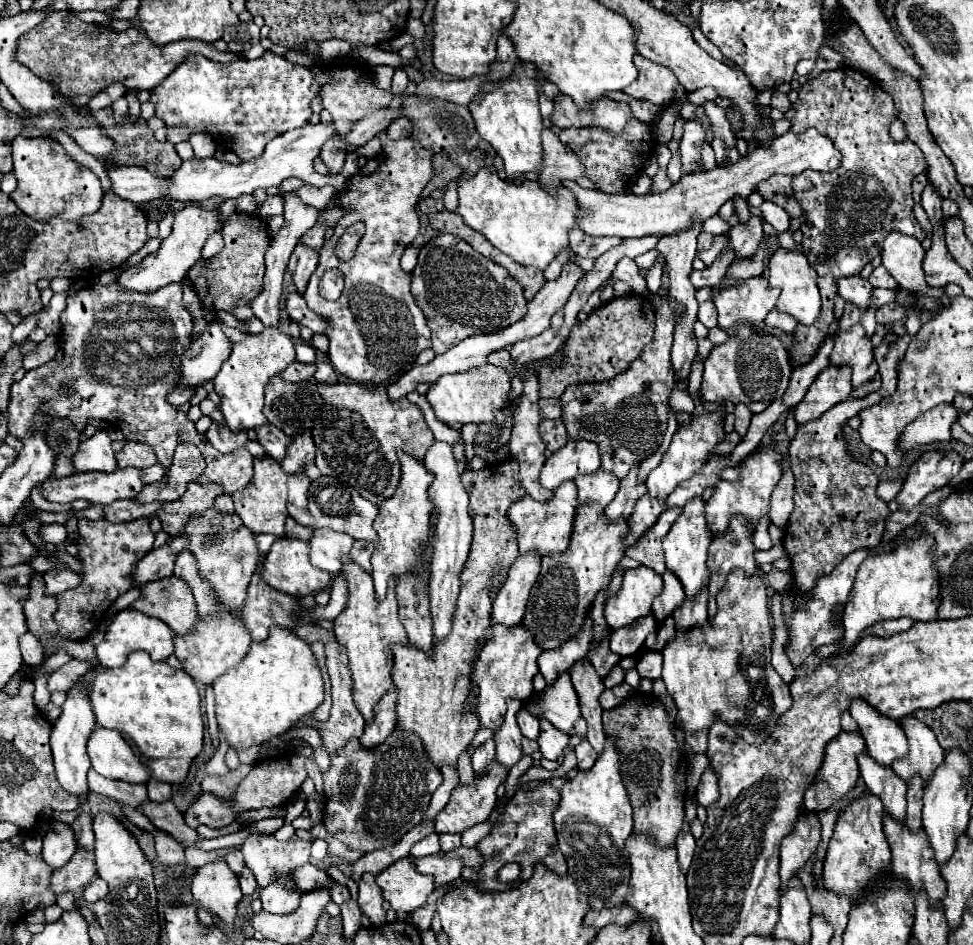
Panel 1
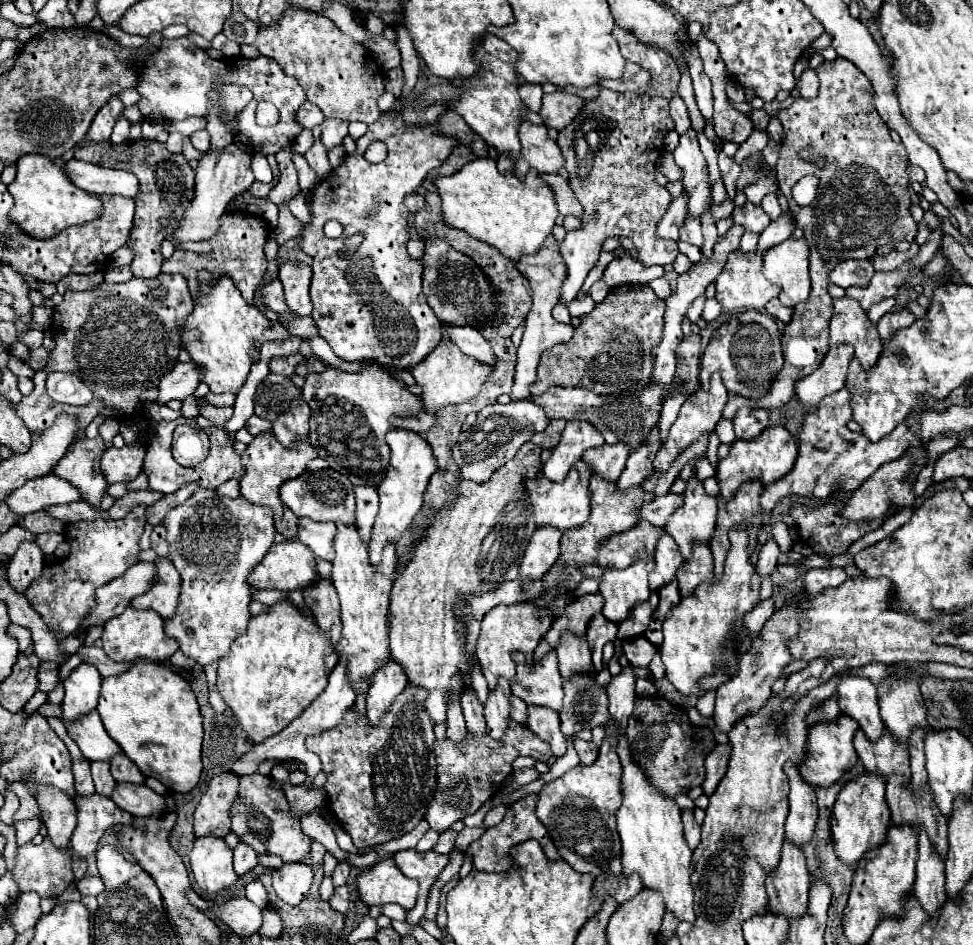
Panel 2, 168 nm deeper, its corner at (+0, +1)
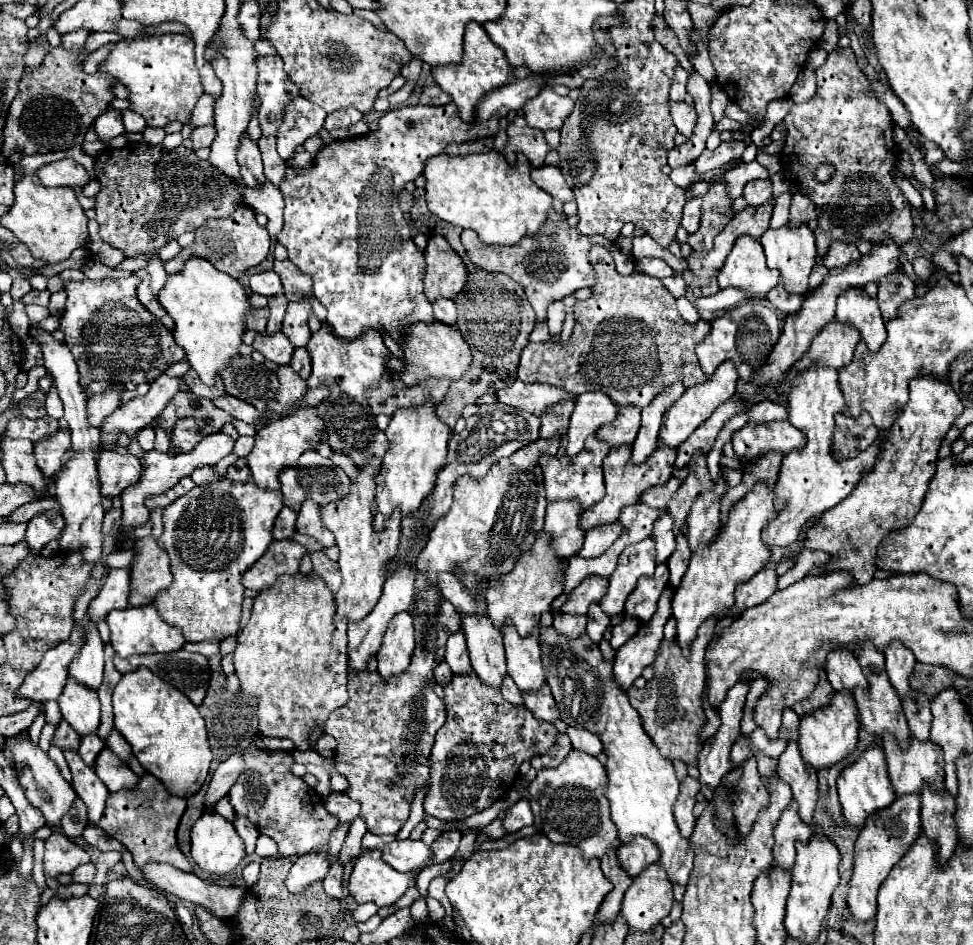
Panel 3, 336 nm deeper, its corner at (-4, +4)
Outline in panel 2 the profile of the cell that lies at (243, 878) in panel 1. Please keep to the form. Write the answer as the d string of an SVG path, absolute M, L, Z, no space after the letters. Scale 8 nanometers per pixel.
M239 844L239 846L235 848L233 862L235 862L235 872L237 872L237 876L243 876L243 874L247 874L249 870L253 870L253 868L257 866L257 854L255 854L255 850L251 850L251 846Z

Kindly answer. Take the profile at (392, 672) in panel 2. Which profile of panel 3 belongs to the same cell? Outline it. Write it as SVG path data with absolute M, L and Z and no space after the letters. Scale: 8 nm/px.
M403 611L395 615L385 631L383 643L377 653L379 673L383 679L397 675L407 669L411 655L415 649L415 635L413 635L413 617Z

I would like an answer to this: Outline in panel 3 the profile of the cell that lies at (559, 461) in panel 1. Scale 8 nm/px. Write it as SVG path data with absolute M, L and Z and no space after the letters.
M583 393L575 399L575 411L571 415L569 425L569 445L567 445L567 457L575 457L589 435L593 435L603 423L613 421L617 415L615 403L607 399L605 393Z

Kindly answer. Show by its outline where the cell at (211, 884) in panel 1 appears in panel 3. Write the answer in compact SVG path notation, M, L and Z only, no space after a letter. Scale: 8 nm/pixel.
M205 813L191 829L191 857L209 873L229 873L245 857L243 839L235 835L233 823L219 813Z

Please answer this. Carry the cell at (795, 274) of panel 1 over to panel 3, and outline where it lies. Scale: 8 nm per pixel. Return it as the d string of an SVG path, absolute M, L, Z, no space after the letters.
M803 225L803 227L779 227L779 229L767 229L761 237L761 245L765 249L767 257L767 267L775 267L785 283L785 289L789 293L807 293L809 289L809 273L815 265L815 259L819 257L815 251L815 237L813 231Z

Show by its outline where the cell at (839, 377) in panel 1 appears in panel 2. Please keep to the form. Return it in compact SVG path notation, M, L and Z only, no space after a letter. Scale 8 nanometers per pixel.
M851 346L829 348L821 366L813 374L801 378L795 384L795 394L799 402L815 408L825 396L841 390L845 386L851 360L853 360Z

